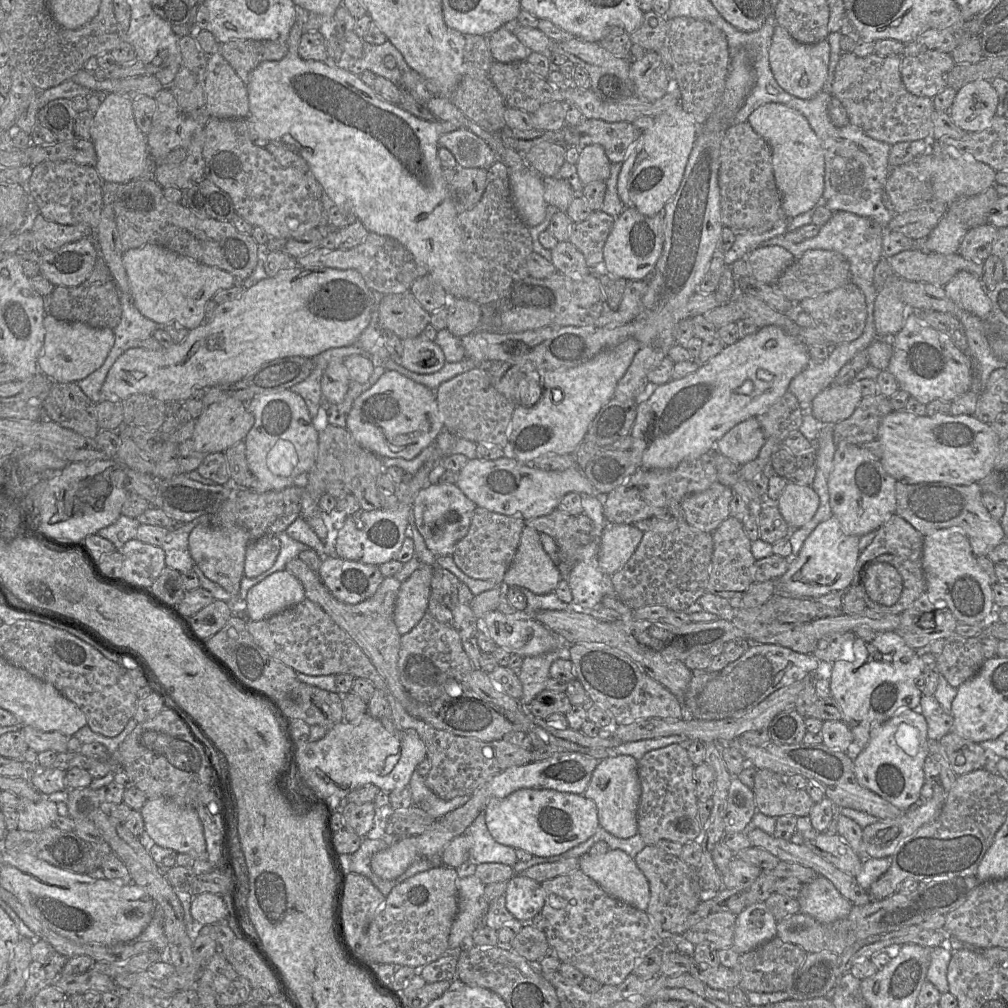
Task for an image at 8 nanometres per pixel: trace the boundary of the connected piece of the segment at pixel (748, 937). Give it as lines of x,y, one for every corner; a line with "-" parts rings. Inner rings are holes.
765,903
746,906
736,915
733,948
740,955
776,937
777,920

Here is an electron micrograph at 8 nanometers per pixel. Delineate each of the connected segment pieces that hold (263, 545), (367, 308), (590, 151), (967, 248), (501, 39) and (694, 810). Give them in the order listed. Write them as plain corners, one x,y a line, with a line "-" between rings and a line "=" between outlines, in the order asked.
268,534
252,540
246,549
244,576
254,578
268,570
280,551
280,541
276,534
=
317,266
296,267
294,269
284,271
277,274
276,276
262,279
255,285
246,288
238,298
219,304
211,321
208,323
202,323
196,328
191,329
188,337
181,343
174,343
169,348
162,347
160,350
156,351
140,347
126,350
116,359
108,372
101,387
102,398
111,401
122,401
133,394
140,393
153,396
164,402
169,402
172,400
186,401
191,396
191,394
199,388
208,389
213,386
227,386
235,383
236,381
240,381
265,362
286,356
315,357
330,348
353,345
357,343
359,336
370,322
372,305
372,290
366,285
362,275
355,269
336,269
=
590,144
581,149
576,163
578,175
584,185
593,181
606,181
611,173
611,165
605,149
599,144
=
982,225
969,229
958,249
958,254
974,262
984,262
991,256
998,229
991,225
=
506,26
488,35
489,49
495,61
506,63
525,61
530,50
=
675,743
651,750
638,760
641,796
637,809
638,834
646,845
666,839
682,845
696,840
701,832
698,798
694,778
695,765
687,749

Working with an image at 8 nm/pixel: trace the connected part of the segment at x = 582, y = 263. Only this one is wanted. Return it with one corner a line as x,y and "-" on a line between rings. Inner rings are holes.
569,240
558,242
551,250
551,262
563,275
579,280
591,273
584,254

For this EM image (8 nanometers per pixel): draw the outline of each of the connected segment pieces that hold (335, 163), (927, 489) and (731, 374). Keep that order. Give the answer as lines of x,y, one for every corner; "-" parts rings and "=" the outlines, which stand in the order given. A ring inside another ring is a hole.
296,6
287,54
278,61
261,62
247,84
249,115
257,121
259,135
300,155
323,191
342,210
354,214
369,232
399,241
423,265
450,298
466,298
467,282
461,263
462,233
442,176
437,156
441,135
459,129
450,122
426,121
381,99
358,75
325,62
304,60
298,54
303,34
303,8
=
925,482
895,484
895,514
910,523
923,536
935,530
957,527
967,535
975,556
987,556
998,544
1006,540
999,520
993,518
982,502
979,483
955,485
946,482
=
777,326
759,328
754,334
739,339
726,346
718,355
687,376
670,380
659,385
648,397
642,398
637,405
635,422
631,429
631,452
638,468
670,469
682,461
694,459
704,453
712,452
716,442
730,429
751,417
764,413
772,404
788,391
790,381
809,364
807,346
785,333
-
759,369
774,376
772,381
757,378

